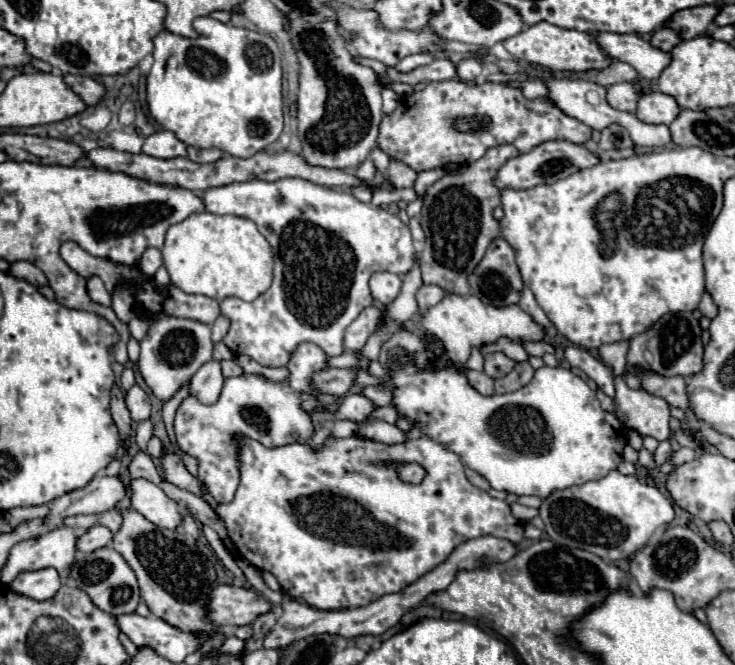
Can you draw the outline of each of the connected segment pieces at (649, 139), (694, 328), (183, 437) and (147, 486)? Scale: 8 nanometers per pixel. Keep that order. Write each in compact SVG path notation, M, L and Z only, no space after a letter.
M620 112L620 126L624 126L628 130L632 142L640 148L642 146L644 148L662 148L662 146L672 142L668 126L664 126L664 124L658 124L658 126L644 124L630 112Z
M676 312L662 316L646 332L630 340L628 366L642 366L662 376L692 376L702 368L702 352L704 346L700 338L698 320L692 312Z
M300 344L296 348L292 360L288 362L288 370L292 370L288 382L272 382L258 374L242 374L224 378L224 388L218 402L206 406L198 402L192 394L184 398L184 402L176 410L174 430L178 446L198 458L198 480L210 492L216 502L232 500L236 492L236 484L240 482L240 470L236 468L236 456L232 456L232 436L244 432L244 436L252 436L264 446L280 446L294 444L312 438L314 424L310 414L300 408L300 394L316 394L310 388L308 376L312 372L328 368L328 356L316 348L316 344Z
M134 478L130 480L130 508L140 512L146 520L160 528L174 530L182 522L182 512L174 500L170 500L156 484Z

